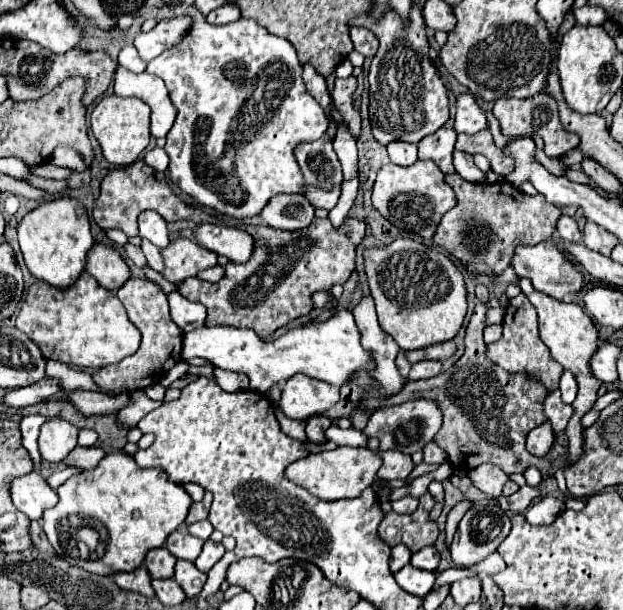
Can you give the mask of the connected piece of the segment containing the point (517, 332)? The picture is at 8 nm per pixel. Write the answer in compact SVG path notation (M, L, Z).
M518 294L516 298L510 300L502 326L504 326L504 336L498 342L488 346L488 358L510 372L534 370L536 374L540 374L540 380L544 382L546 388L558 388L558 380L560 380L560 374L564 368L556 360L550 358L550 350L540 340L536 308L530 304L530 300L524 294Z

